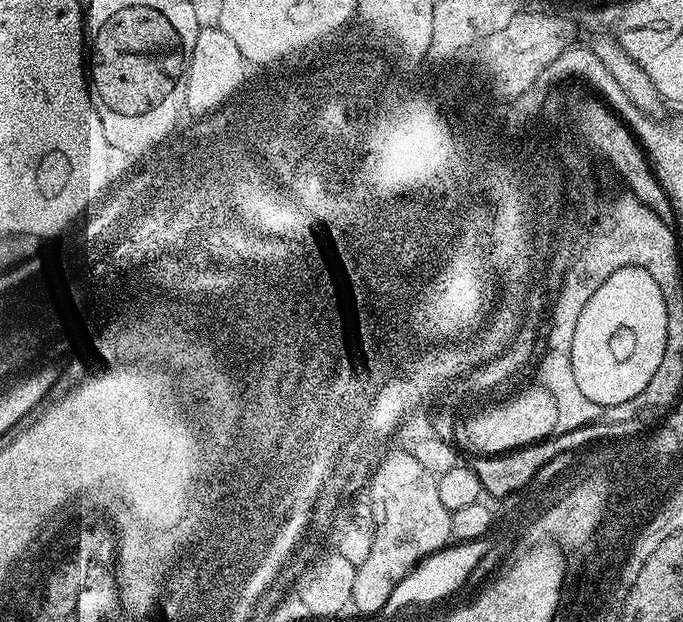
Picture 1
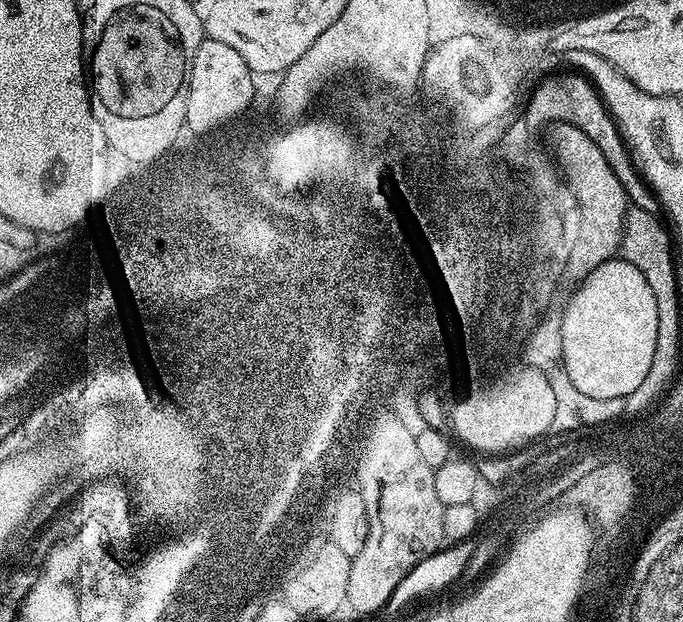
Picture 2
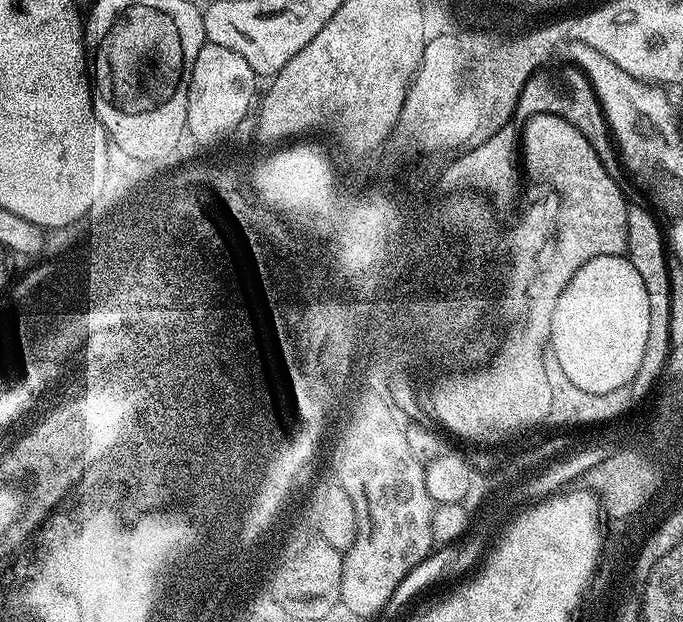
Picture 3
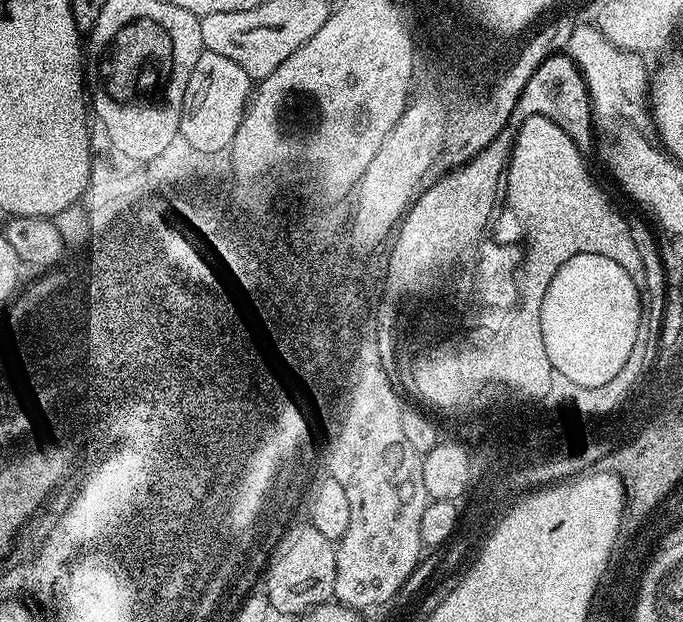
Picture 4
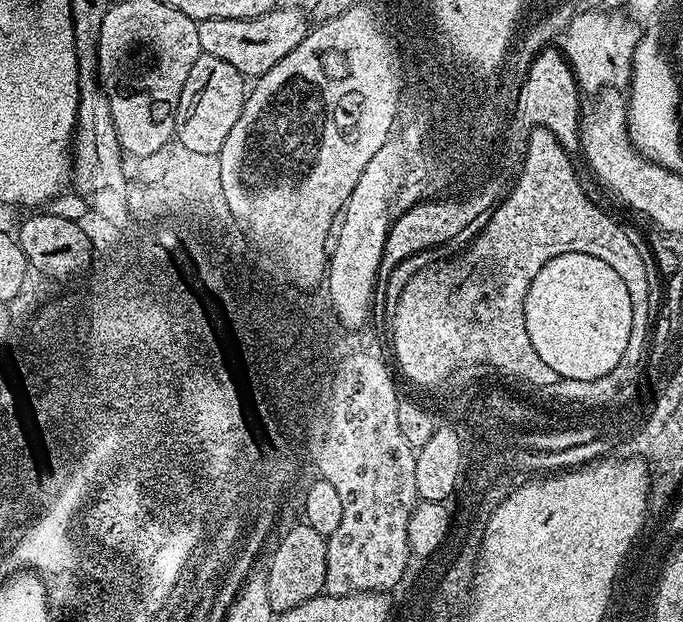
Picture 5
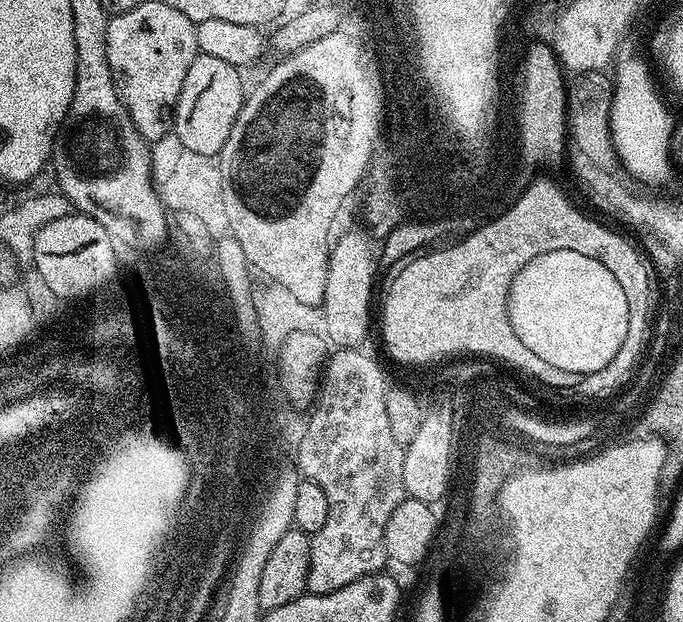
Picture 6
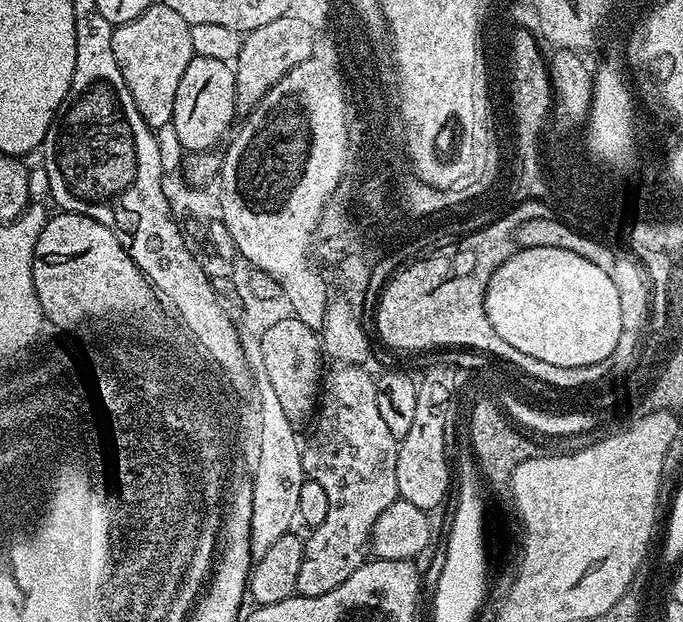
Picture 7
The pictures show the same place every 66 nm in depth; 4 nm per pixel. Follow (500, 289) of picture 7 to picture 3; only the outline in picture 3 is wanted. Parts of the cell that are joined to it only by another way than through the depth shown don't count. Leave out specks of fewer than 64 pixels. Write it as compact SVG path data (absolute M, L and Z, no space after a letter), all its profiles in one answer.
M627 255L590 258L570 278L569 284L558 295L550 322L550 352L554 362L566 376L587 395L605 395L607 391L631 385L638 366L642 366L642 354L646 354L646 333L650 331L650 298L646 298L646 286L634 270Z

